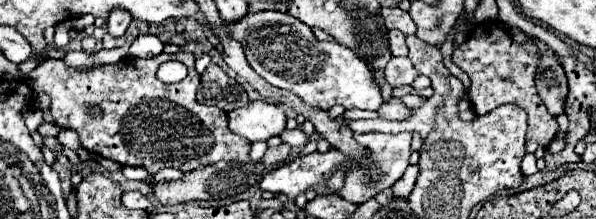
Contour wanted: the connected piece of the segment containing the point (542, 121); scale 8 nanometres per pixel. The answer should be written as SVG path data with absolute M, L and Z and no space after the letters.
M500 20L476 24L470 36L454 50L452 60L472 80L468 98L478 116L484 116L502 104L516 104L526 110L528 114L526 152L536 152L538 148L546 148L556 138L556 132L558 132L556 118L544 108L544 102L540 100L536 92L534 80L536 80L536 68L538 68L538 58L540 58L538 46L532 40L524 44L514 42L510 34L506 32L506 28L502 26L504 24Z

